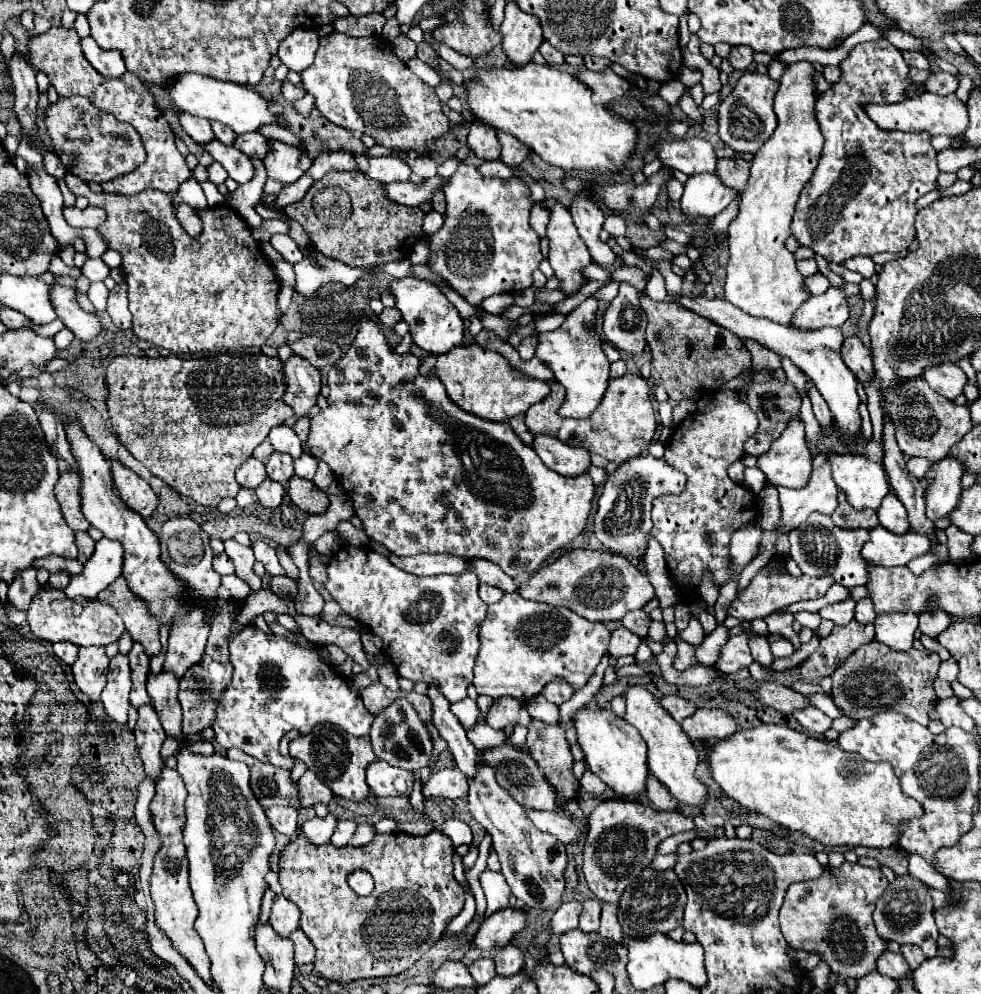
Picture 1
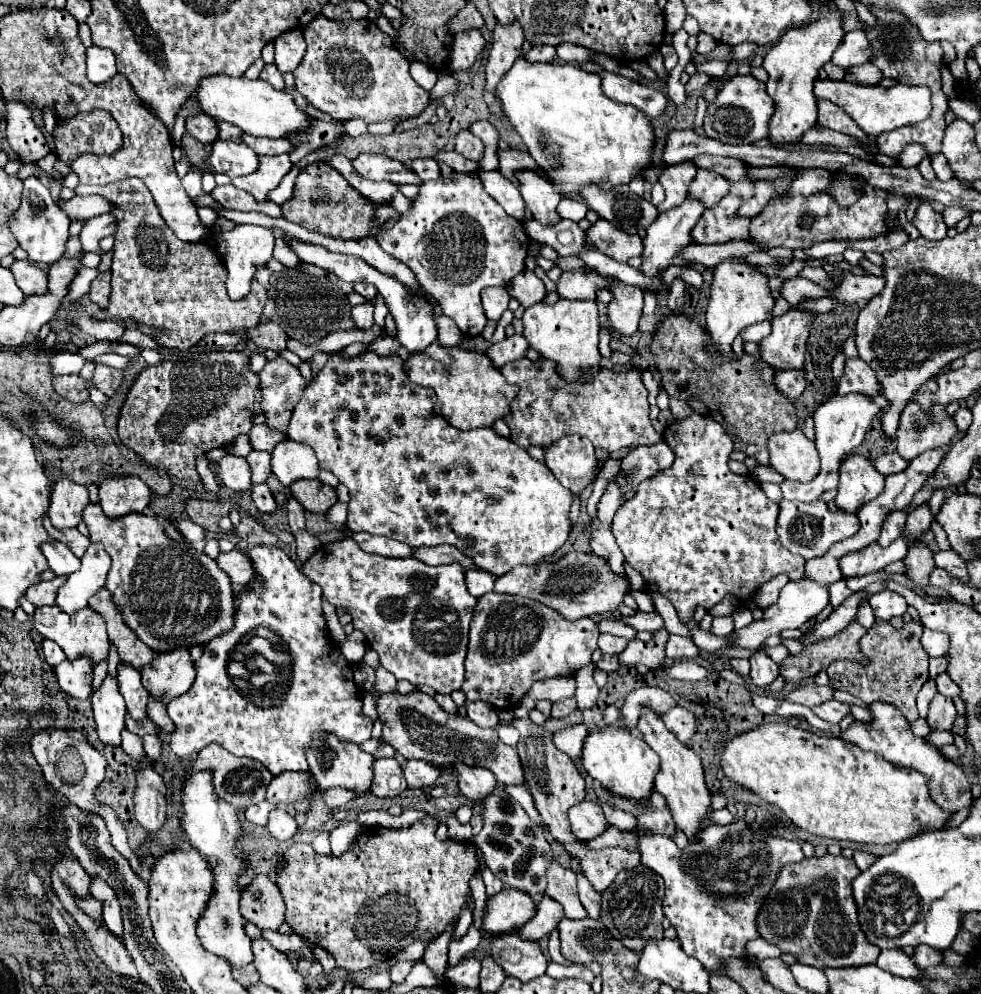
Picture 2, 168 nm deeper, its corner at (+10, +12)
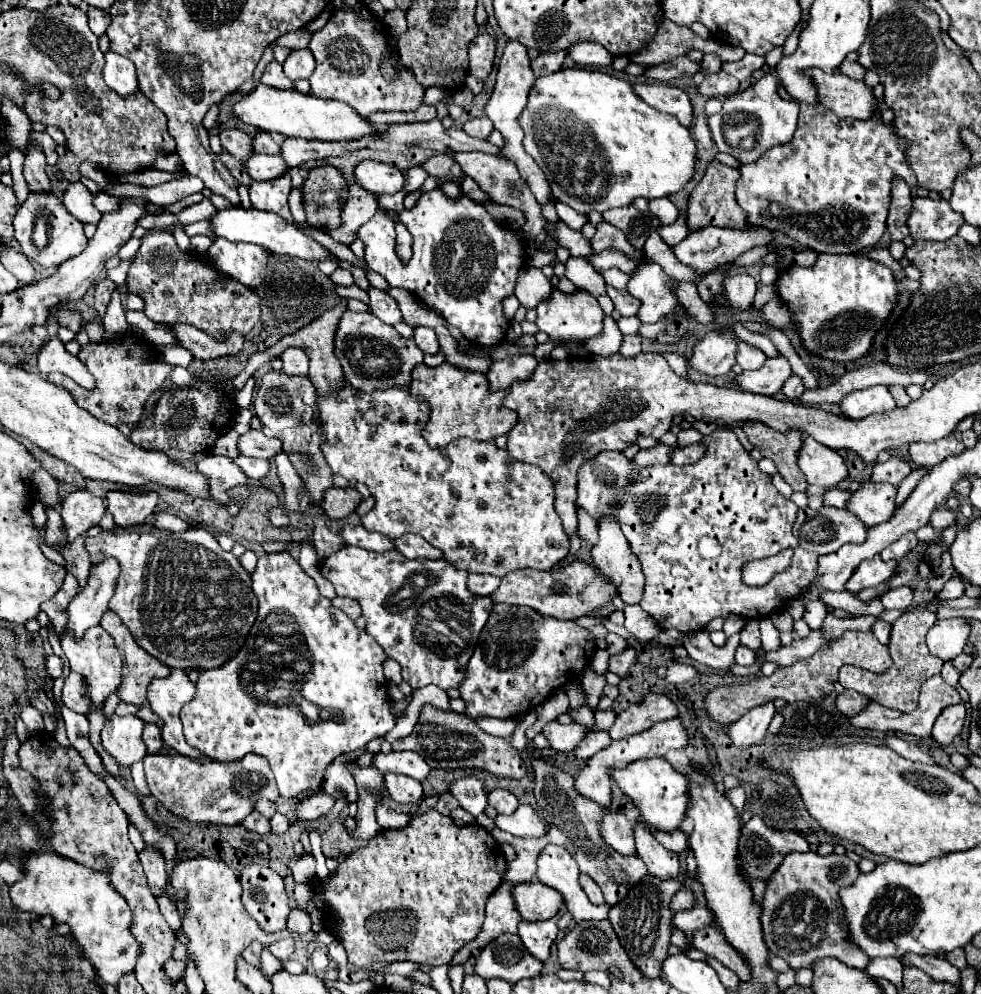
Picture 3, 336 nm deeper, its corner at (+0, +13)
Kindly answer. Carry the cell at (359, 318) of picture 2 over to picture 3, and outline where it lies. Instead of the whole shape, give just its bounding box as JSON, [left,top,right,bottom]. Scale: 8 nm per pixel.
[335,310,423,392]

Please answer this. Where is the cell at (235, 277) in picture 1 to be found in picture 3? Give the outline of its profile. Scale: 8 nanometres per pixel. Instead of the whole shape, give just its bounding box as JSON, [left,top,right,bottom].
[127,230,261,336]

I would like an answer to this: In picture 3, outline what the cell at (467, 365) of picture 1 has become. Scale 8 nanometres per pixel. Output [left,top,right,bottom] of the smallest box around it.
[409,362,517,448]

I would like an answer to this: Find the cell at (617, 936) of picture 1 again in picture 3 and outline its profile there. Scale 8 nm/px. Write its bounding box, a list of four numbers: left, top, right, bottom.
[579,874,605,906]

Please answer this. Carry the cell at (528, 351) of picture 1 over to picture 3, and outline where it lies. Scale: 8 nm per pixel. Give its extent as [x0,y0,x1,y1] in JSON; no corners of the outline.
[487,354,537,390]

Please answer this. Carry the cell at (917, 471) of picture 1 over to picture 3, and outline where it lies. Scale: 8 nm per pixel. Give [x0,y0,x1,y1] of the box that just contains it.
[873,458,911,484]

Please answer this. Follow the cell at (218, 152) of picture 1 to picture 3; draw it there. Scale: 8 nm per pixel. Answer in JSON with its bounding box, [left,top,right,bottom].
[243,154,287,180]

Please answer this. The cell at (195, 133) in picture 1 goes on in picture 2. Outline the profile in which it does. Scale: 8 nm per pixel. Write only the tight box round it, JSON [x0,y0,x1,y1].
[187,115,219,145]

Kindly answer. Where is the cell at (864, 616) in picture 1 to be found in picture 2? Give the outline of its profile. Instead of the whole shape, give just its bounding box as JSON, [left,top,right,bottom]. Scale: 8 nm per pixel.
[857,603,875,629]

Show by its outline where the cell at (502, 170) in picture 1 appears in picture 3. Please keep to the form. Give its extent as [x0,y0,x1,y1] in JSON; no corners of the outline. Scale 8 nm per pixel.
[423,154,465,186]

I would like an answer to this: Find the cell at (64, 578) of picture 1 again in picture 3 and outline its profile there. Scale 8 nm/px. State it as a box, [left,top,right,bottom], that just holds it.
[41,574,79,634]

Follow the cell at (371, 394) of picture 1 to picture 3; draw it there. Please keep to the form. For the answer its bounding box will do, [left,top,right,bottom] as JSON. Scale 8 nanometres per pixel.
[317,380,569,578]

